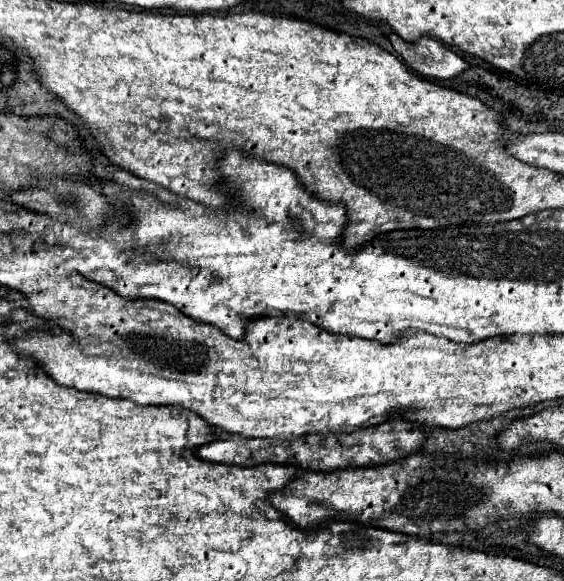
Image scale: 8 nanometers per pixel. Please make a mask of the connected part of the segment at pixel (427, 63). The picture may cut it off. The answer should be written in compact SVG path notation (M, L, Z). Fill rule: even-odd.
M392 34L390 42L404 62L420 76L448 80L468 68L462 56L434 38L422 36L418 42L406 42L398 34Z

